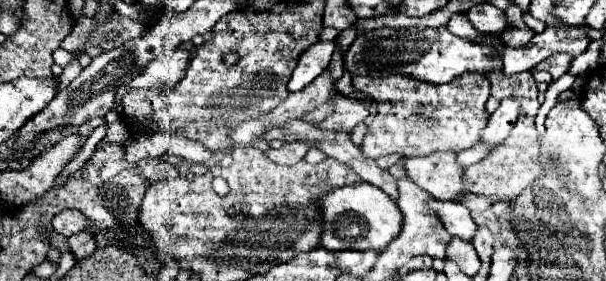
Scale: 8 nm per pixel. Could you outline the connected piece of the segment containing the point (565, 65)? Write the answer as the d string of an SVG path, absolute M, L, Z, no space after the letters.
M556 53L552 57L548 57L546 61L542 61L540 65L536 65L536 69L544 69L548 71L554 79L558 79L560 75L564 75L568 69L570 69L570 63L574 61L572 55L566 55L566 53Z

